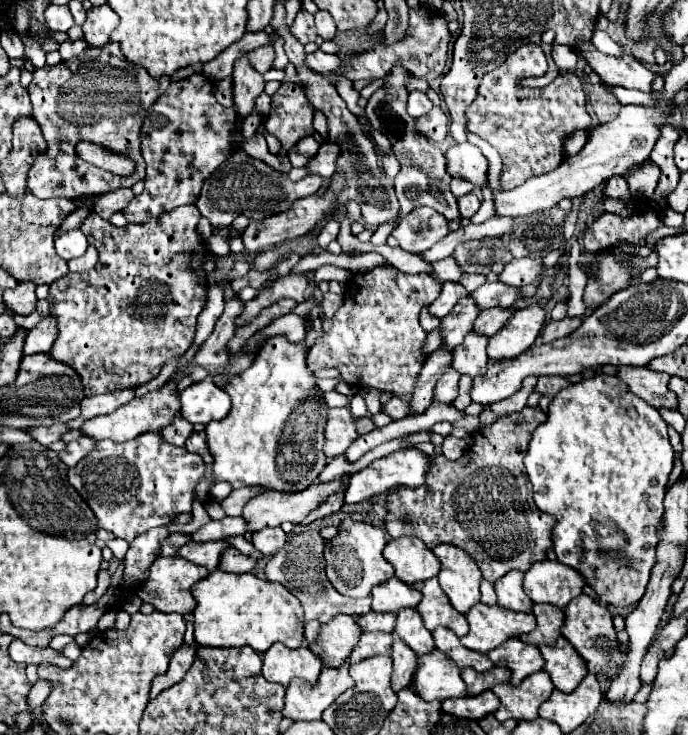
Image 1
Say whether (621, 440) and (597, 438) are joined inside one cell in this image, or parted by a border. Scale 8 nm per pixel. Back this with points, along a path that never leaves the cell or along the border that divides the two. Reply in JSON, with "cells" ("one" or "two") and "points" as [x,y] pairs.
{"cells":"one","points":[[611,444]]}

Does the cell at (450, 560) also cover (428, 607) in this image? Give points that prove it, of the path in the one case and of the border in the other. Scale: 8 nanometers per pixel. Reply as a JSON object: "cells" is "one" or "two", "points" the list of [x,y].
{"cells":"two","points":[[437,577],[442,591],[446,593],[454,609],[465,614]]}

